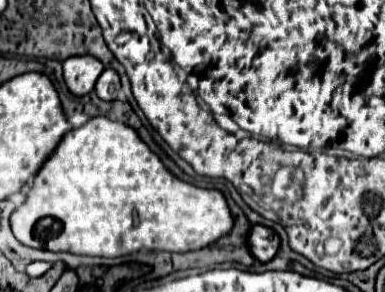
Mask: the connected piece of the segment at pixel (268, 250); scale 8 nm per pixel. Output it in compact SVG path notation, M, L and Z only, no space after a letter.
M262 225L252 227L248 243L252 255L262 263L268 263L280 249L280 237L270 227L262 227Z

